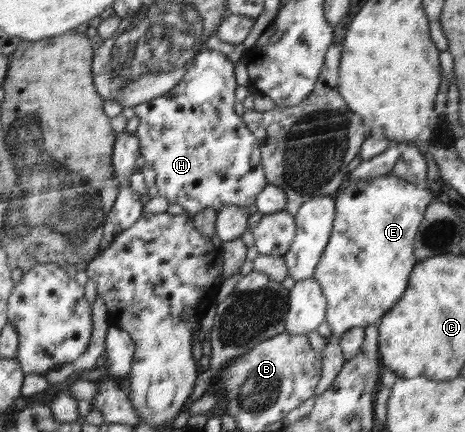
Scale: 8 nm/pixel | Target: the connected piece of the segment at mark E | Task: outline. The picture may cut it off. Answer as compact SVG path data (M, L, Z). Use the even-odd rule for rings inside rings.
M389 173L360 182L348 182L342 192L333 197L338 198L334 238L329 238L326 258L322 258L322 266L317 266L313 276L329 300L326 322L332 328L332 335L321 351L322 374L316 385L317 396L330 389L347 361L338 345L340 336L356 326L378 325L382 316L404 294L410 272L418 262L414 257L413 244L418 225L432 200L432 192Z

